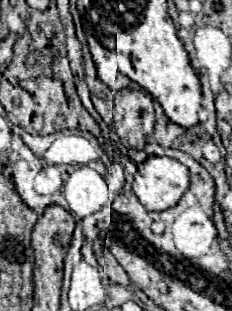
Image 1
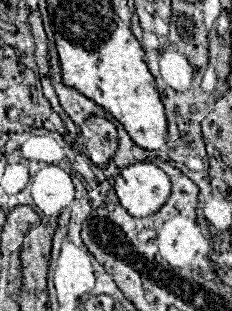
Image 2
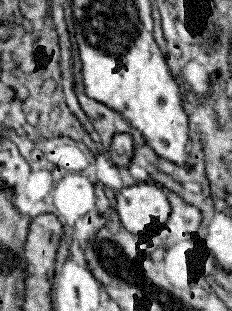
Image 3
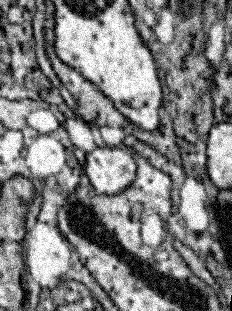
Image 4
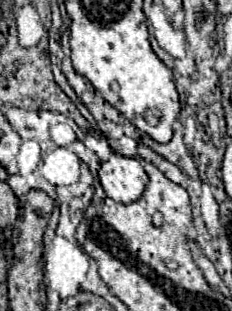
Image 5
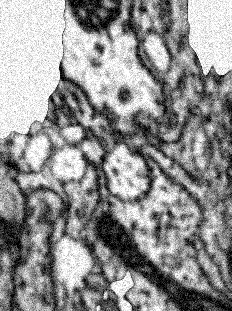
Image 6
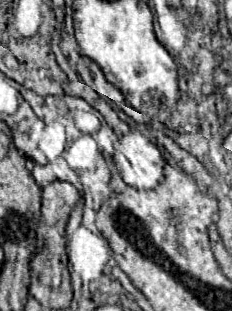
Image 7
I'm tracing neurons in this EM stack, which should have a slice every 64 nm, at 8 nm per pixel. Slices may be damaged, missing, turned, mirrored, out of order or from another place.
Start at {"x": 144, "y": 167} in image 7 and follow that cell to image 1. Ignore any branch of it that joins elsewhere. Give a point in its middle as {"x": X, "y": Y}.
{"x": 161, "y": 183}

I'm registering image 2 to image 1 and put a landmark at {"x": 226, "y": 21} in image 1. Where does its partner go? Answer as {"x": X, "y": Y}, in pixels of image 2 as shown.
{"x": 194, "y": 44}

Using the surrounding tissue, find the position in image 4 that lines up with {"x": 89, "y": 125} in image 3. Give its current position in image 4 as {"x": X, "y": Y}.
{"x": 64, "y": 89}

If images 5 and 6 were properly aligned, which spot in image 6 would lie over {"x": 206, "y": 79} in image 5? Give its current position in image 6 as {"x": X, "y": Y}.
{"x": 195, "y": 88}

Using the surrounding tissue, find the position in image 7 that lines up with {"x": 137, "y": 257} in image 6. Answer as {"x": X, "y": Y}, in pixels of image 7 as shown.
{"x": 154, "y": 249}

